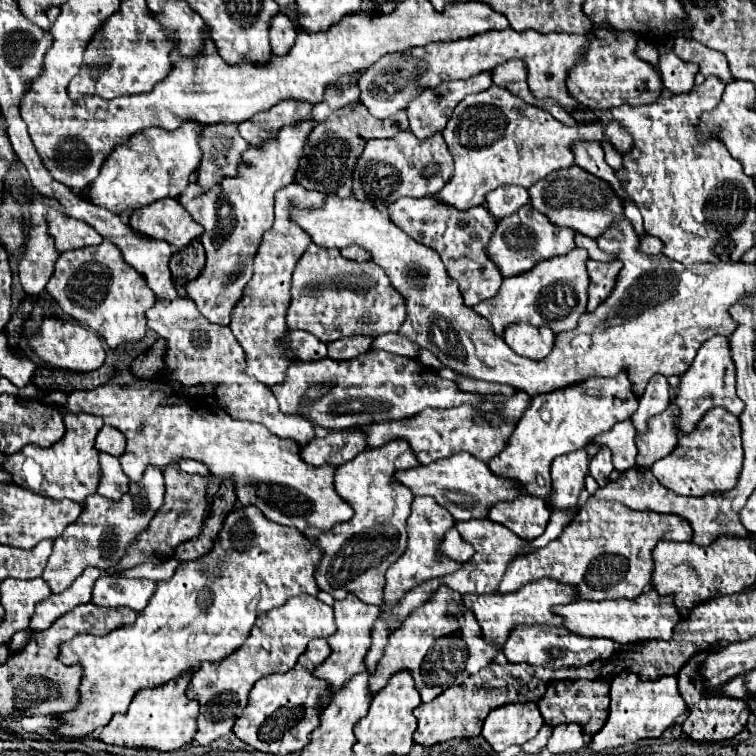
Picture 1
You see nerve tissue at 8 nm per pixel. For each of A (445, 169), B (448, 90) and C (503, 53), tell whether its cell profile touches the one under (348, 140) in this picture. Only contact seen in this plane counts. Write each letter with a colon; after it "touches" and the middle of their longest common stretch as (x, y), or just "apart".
A: touches (365, 145)
B: touches (407, 117)
C: touches (375, 116)

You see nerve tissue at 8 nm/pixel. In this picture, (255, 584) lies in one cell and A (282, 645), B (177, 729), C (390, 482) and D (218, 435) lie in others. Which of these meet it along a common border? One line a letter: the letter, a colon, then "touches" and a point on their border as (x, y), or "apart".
A: touches (252, 627)
B: touches (137, 693)
C: touches (319, 560)
D: touches (269, 518)

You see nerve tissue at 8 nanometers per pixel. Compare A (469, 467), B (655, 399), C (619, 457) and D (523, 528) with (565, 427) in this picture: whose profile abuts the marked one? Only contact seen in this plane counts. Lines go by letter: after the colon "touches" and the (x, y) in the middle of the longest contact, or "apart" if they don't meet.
A: touches (506, 477)
B: touches (636, 409)
C: touches (606, 431)
D: touches (534, 495)

